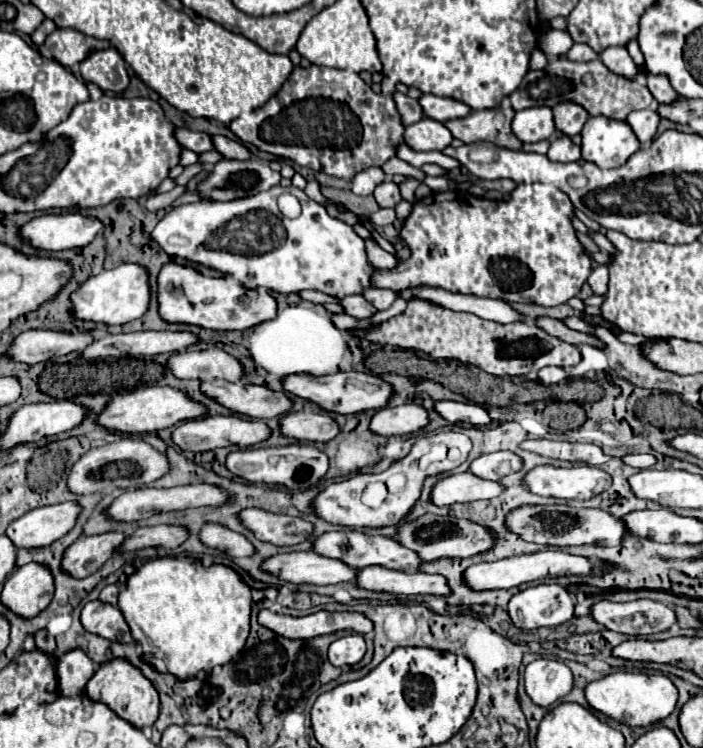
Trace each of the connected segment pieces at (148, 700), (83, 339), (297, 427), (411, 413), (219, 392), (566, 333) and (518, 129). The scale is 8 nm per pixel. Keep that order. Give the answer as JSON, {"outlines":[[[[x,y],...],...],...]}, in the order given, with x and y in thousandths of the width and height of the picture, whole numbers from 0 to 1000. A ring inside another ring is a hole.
{"outlines":[[[[158,881],[158,884],[141,889],[135,902],[124,913],[121,929],[129,937],[149,940],[161,953],[166,953],[172,961],[183,964],[195,975],[218,969],[226,959],[226,926],[220,924],[218,913],[212,908],[206,908],[203,900],[178,881]]],[[[36,443],[24,448],[13,467],[10,477],[21,485],[50,488],[101,469],[118,469],[132,456],[129,445],[81,445],[81,443]]],[[[422,549],[408,552],[397,560],[400,582],[414,584],[422,590],[471,590],[482,571],[474,566],[474,560],[465,552],[442,552],[442,549]]],[[[568,541],[539,547],[525,566],[525,574],[536,582],[582,582],[607,568],[607,549],[599,541]]],[[[309,507],[309,509],[289,509],[283,520],[289,528],[306,533],[314,544],[326,547],[329,552],[340,552],[357,560],[397,557],[408,552],[414,544],[408,525],[383,523],[380,517],[368,515],[346,515]]],[[[764,424],[764,426],[755,426],[758,434],[775,440],[775,445],[798,453],[798,456],[807,456],[807,459],[835,459],[835,461],[849,461],[855,464],[858,459],[852,453],[846,453],[844,448],[832,448],[832,445],[821,445],[821,443],[812,443],[807,440],[795,426],[781,426],[781,424]]],[[[752,143],[735,148],[727,164],[730,180],[741,191],[764,191],[781,186],[789,178],[789,164],[781,143]]]]}

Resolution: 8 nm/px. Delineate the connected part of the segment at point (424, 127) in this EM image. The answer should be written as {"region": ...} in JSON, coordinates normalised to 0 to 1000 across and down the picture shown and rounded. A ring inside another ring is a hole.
{"region":[[[599,159],[576,172],[573,186],[587,202],[630,202],[636,194],[642,194],[644,183],[630,164]]]}

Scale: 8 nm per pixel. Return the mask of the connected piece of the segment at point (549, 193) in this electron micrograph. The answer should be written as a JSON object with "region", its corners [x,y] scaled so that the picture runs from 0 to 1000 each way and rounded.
{"region":[[[735,247],[724,269],[696,269],[681,266],[659,255],[613,258],[587,271],[582,290],[573,298],[570,320],[582,328],[585,344],[576,352],[568,352],[550,362],[531,362],[533,386],[570,389],[579,384],[613,381],[627,384],[642,392],[670,392],[679,397],[735,402],[735,405],[761,405],[761,408],[798,408],[807,400],[818,397],[826,381],[841,365],[841,346],[818,317],[812,303],[815,274],[809,263],[787,247]]]}

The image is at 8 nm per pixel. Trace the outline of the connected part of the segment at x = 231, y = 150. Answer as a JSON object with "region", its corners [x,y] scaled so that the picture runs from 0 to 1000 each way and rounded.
{"region":[[[306,180],[303,183],[303,197],[309,205],[314,205],[320,213],[354,213],[357,205],[351,202],[349,194],[343,194],[340,189],[323,186],[317,180]]]}

